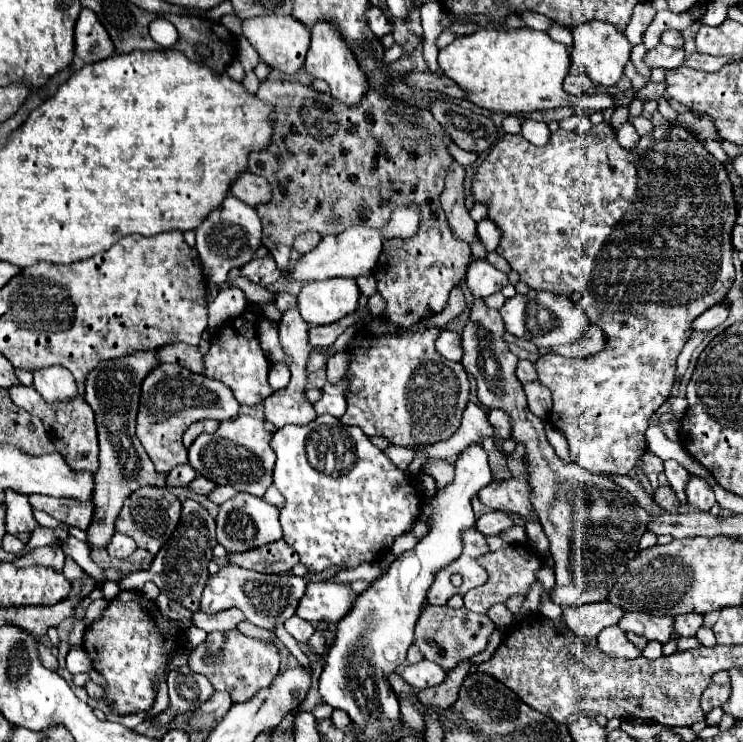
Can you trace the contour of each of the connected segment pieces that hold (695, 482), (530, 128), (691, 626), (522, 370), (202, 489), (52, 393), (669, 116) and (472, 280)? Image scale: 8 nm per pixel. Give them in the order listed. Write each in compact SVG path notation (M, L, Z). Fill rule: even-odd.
M699 476L689 478L689 486L685 486L685 494L687 494L687 502L697 510L709 512L711 506L715 504L713 488Z
M525 120L521 126L521 134L525 140L529 140L533 146L545 146L549 142L549 128L543 122L535 122L535 120Z
M683 614L681 618L675 618L675 632L679 636L695 636L701 626L703 626L701 614Z
M521 360L521 362L517 364L517 378L519 378L523 384L537 380L537 370L535 370L535 364L531 364L529 360Z
M197 476L191 484L189 484L189 490L195 492L195 494L207 495L210 494L215 488L216 484L213 484L211 480L203 478L203 476Z
M49 366L41 370L33 370L33 378L35 378L33 382L35 390L47 402L71 400L77 396L77 384L73 376L69 374L69 370L65 370L63 366Z
M660 97L658 99L658 111L670 122L673 123L678 116L676 112L668 103L665 97Z
M473 260L467 270L465 284L475 298L485 298L507 286L507 276L493 268L487 260Z

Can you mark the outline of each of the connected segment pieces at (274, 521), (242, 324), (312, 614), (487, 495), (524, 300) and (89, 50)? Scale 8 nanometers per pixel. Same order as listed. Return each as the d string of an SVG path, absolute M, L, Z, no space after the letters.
M239 492L235 498L223 502L217 514L217 542L227 548L227 552L247 552L281 538L279 508L267 504L263 498Z
M247 308L241 316L228 320L211 336L211 348L205 354L205 370L203 374L207 378L217 378L225 386L231 388L233 396L239 404L257 406L263 402L269 394L273 394L273 388L267 382L269 372L269 360L259 344L259 322L263 320L261 314L255 314L255 308Z
M309 582L295 614L315 626L321 620L339 622L351 610L355 596L347 584Z
M527 472L519 478L491 480L491 484L479 492L479 500L489 508L503 510L503 512L515 512L523 518L537 520L537 512L533 510L529 496L531 496L531 488L529 488Z
M531 290L527 296L517 294L509 300L505 300L503 308L499 310L505 322L505 330L513 334L515 338L523 338L533 342L537 348L551 350L561 344L573 344L577 338L581 338L583 330L589 326L589 320L585 312L569 298L557 296L551 292L535 292Z
M83 8L75 24L77 58L81 58L81 62L99 62L109 58L113 52L115 52L115 46L107 30L103 28L103 24L97 20L95 12Z

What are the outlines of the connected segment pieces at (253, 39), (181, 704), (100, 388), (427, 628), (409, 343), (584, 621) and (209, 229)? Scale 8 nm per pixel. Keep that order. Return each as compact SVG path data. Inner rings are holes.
M255 16L243 20L243 36L253 44L267 66L285 74L295 74L305 62L311 32L303 22L297 22L297 18L293 16Z
M189 666L171 670L169 678L167 678L167 684L169 684L171 706L169 706L167 712L157 716L159 726L167 726L169 720L177 712L193 712L213 694L211 682L205 676L189 670Z
M135 352L125 358L113 358L99 362L85 380L85 400L95 410L95 422L99 432L99 470L95 472L95 514L87 530L87 544L97 550L109 544L115 532L115 518L123 506L123 500L143 486L165 486L165 474L153 468L151 458L135 436L135 418L141 394L143 378L159 366L157 352Z
M427 604L417 620L415 628L415 646L421 650L423 658L439 664L445 672L453 670L457 662L469 660L471 656L483 652L487 648L489 636L493 634L493 620L485 614L475 614L465 608L449 608L449 606L431 606Z
M381 316L363 324L347 346L347 352L351 354L345 374L345 380L349 380L349 390L345 390L347 412L341 422L347 426L359 426L367 436L383 436L395 446L405 448L419 446L421 442L435 444L451 438L457 432L463 410L469 404L469 388L459 386L459 364L437 354L435 338L439 332L441 328L437 326L393 326L393 322Z
M597 602L585 606L569 606L563 610L563 622L585 638L597 638L607 626L615 626L623 618L623 610L611 602Z
M227 196L223 206L213 210L203 224L197 228L197 252L205 270L205 276L213 284L221 284L227 280L227 272L231 268L245 266L253 252L261 246L261 222L257 212L247 206L245 202L239 202L235 196Z

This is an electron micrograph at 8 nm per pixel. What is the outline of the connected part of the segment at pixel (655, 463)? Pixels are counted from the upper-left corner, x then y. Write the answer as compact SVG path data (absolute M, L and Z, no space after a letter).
M645 452L645 456L641 458L641 468L647 474L647 478L651 480L651 486L657 488L657 476L659 472L663 472L663 460L659 456L655 456L653 452Z

